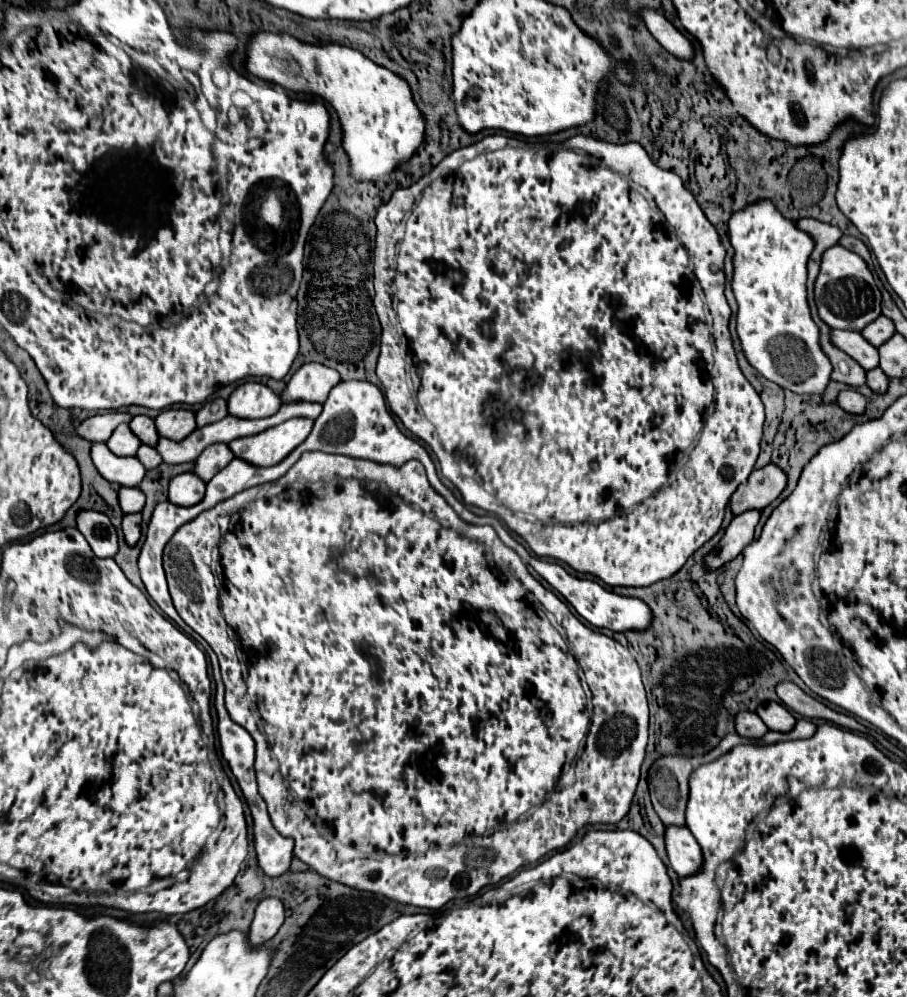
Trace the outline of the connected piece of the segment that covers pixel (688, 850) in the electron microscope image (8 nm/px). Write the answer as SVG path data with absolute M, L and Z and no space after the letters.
M667 825L665 827L665 849L669 857L669 865L679 877L687 877L697 873L703 863L703 853L695 837L687 827Z

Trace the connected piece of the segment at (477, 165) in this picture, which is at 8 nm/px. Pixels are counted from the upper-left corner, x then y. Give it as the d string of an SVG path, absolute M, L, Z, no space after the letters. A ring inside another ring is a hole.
M491 135L491 137L485 137L483 141L471 145L471 151L473 151L473 157L467 157L461 151L451 153L429 175L421 177L417 183L413 183L407 189L397 189L391 195L391 199L381 205L381 209L379 209L377 217L375 217L375 223L377 223L377 247L373 250L373 277L375 285L375 299L373 299L373 303L375 303L375 311L377 311L377 317L379 317L381 327L383 327L383 333L381 333L381 353L379 353L379 361L377 361L377 377L381 381L385 399L387 399L391 411L403 421L405 429L409 429L415 437L419 437L421 441L425 441L433 449L433 453L437 455L437 459L441 463L441 473L459 489L459 493L463 497L463 503L475 505L475 507L479 507L483 511L499 515L499 519L503 519L505 525L511 531L515 531L519 537L523 537L527 541L529 549L535 555L563 561L569 567L573 567L575 571L595 575L595 577L599 577L603 583L607 583L611 587L617 587L617 585L621 585L621 587L647 587L647 585L653 585L653 583L657 583L661 579L669 579L671 575L675 575L685 565L685 561L693 555L693 551L697 551L705 541L709 541L719 531L725 507L729 503L729 497L735 493L735 489L741 483L745 483L749 479L749 475L753 471L753 465L755 465L757 455L759 455L759 441L761 441L761 435L763 435L763 423L765 423L763 403L761 403L757 391L743 377L743 373L741 373L741 369L737 365L735 349L733 349L733 343L731 343L731 333L729 333L729 327L727 327L729 325L731 309L729 309L727 299L723 295L723 289L725 289L725 273L723 273L725 247L723 247L723 243L721 243L715 227L709 223L709 219L705 217L705 213L697 205L695 197L683 187L683 181L675 173L657 167L649 159L647 151L641 145L637 145L637 143L613 145L613 143L599 141L599 139L593 139L593 137L583 137L583 135L571 137L565 143L528 143L515 137ZM631 183L645 187L653 195L653 199L657 203L657 211L653 211L649 207L647 199ZM513 215L521 215L521 241L511 239L511 227L507 231L509 221L505 221L505 219L515 219ZM457 241L463 241L459 245L461 247L459 249L461 251L459 253L461 259L455 257L457 255L455 253L457 251L455 249ZM495 399L501 399L503 405L491 405L491 401L495 401ZM685 451L689 451L689 459L677 469L675 479L671 483L667 483L669 481L669 471L671 471L669 467Z

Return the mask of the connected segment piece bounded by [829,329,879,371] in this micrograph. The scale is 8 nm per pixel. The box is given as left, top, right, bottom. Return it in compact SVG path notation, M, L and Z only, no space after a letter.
M831 329L829 331L831 343L841 349L843 353L847 353L851 359L855 359L865 371L873 369L879 365L879 353L873 345L869 345L861 333L849 333L849 331L841 331L841 329Z

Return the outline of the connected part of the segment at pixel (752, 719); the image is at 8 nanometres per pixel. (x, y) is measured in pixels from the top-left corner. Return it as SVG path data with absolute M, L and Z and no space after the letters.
M737 713L735 731L741 737L763 737L769 729L767 729L767 725L763 725L759 715L755 715L755 713Z

